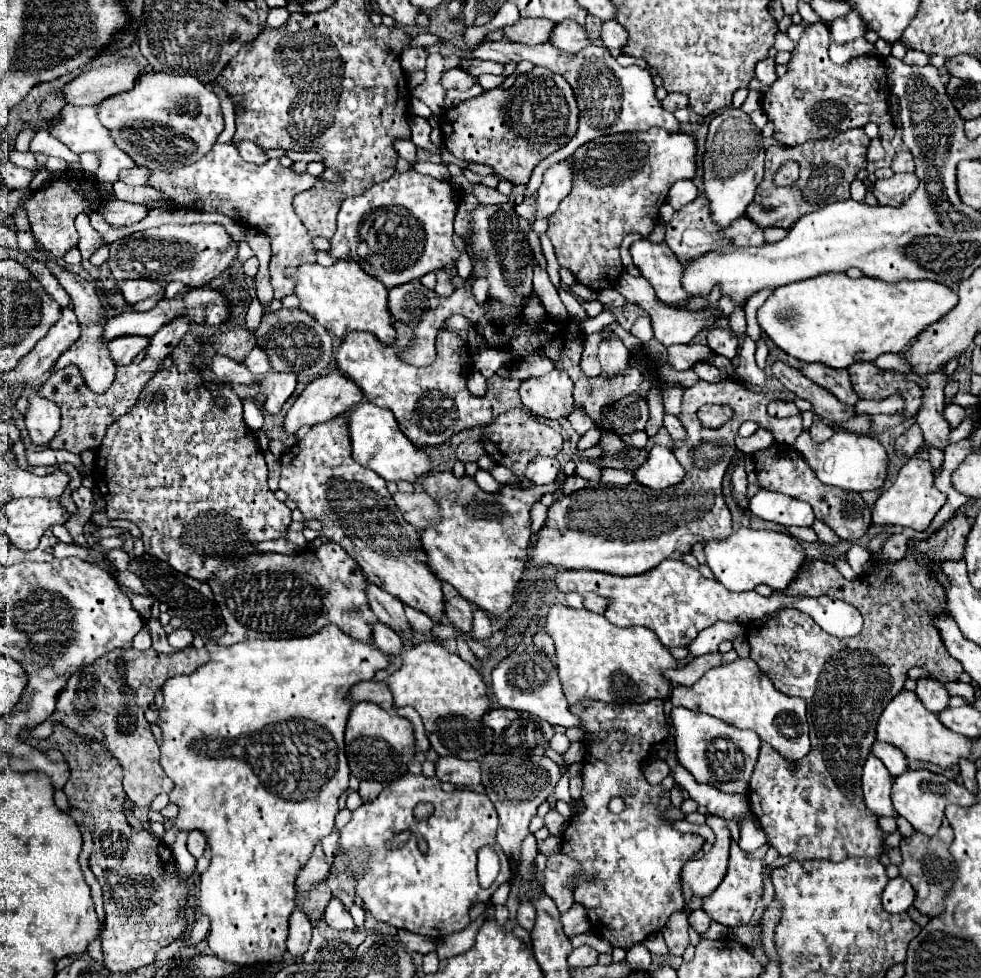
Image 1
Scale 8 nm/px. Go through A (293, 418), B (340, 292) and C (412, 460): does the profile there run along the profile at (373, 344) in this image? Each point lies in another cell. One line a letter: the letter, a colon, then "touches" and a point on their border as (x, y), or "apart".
A: touches (353, 381)
B: touches (375, 336)
C: touches (397, 422)

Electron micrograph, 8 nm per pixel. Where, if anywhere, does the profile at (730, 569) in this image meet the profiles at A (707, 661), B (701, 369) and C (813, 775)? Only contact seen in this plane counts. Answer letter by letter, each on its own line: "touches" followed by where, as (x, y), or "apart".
A: apart
B: apart
C: touches (797, 575)

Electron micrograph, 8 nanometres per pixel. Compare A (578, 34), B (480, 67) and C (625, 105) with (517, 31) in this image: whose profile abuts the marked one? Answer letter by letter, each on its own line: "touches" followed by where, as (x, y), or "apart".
A: touches (551, 33)
B: apart
C: touches (524, 43)

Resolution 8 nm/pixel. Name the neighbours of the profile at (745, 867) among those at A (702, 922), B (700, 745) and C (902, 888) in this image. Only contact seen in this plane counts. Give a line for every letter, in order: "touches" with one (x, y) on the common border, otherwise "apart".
A: touches (707, 914)
B: apart
C: apart

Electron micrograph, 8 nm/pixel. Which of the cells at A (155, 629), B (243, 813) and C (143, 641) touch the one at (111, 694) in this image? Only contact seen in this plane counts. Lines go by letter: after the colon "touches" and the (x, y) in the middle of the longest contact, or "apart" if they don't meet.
A: touches (163, 653)
B: touches (194, 671)
C: touches (140, 649)

